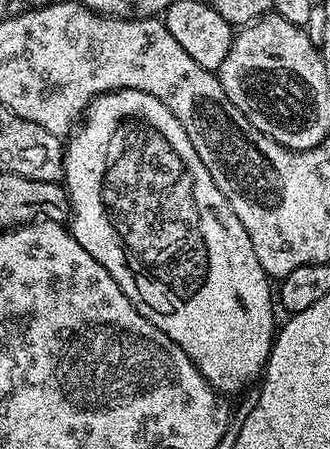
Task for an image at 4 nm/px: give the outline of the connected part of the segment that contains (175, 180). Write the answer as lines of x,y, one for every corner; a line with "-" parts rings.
111,90
109,94
99,94
88,105
82,121
67,139
64,147
62,185
68,192
70,229
74,240
78,240
78,244
82,244
82,248
86,248
86,252
90,252
90,256
94,256
94,260
102,264
106,272
110,272
110,276
134,304
136,311
146,316
146,320
150,320
154,328
166,332
170,340
180,345
182,352
190,356
198,372
212,385
213,390
229,396
228,394
236,394
239,390
246,389
252,381
253,385
261,377
263,368
268,363
272,341
276,338
278,329
277,311
274,309
274,286
262,264
258,264
258,256
254,256
254,248
250,244
250,236
246,236
246,228
242,228
238,216
234,216
234,212
228,207
226,196
218,192
218,184
214,184
210,172
206,172
206,164
198,160
198,152
194,152
194,144
190,144
186,128
178,124
174,112
170,112
170,108
162,104
162,100
141,90

